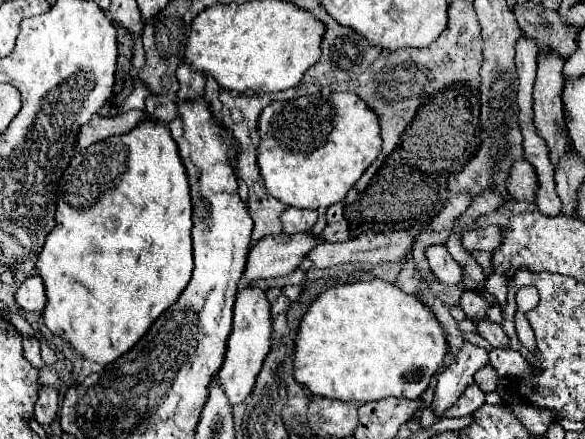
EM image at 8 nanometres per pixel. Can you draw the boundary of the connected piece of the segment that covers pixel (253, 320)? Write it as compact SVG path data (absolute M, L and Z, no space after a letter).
M242 285L234 303L234 323L230 337L226 341L224 363L212 381L212 385L224 391L232 407L242 403L252 393L256 375L260 373L260 367L272 345L270 335L272 335L272 317L270 317L270 305L266 301L266 293L256 285Z

